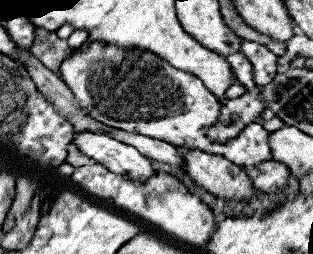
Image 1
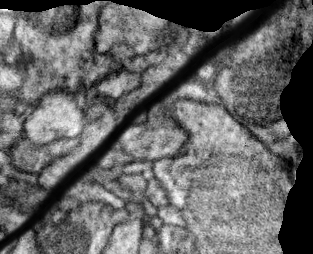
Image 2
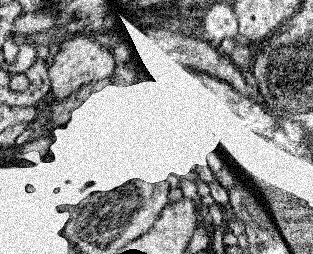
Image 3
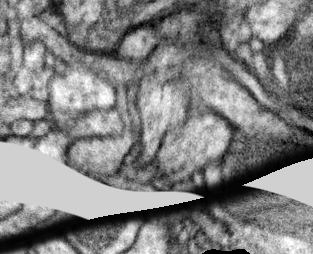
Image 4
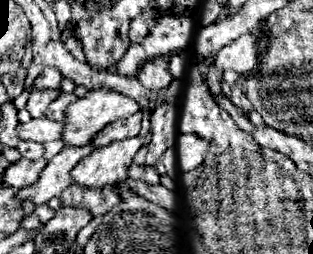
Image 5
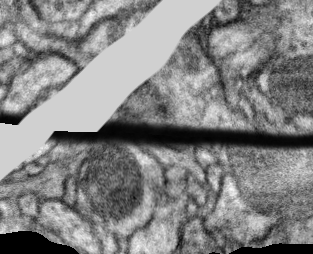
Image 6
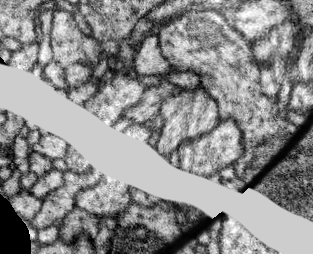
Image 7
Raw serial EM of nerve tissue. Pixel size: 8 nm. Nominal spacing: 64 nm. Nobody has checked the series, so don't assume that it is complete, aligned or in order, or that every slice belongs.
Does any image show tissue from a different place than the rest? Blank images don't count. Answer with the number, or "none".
1

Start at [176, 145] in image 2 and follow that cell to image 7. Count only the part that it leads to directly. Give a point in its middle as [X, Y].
[223, 146]

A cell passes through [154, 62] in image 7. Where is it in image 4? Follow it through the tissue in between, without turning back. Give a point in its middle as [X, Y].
[136, 43]

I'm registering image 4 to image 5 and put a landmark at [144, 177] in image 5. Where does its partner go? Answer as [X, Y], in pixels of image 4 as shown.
[135, 177]

